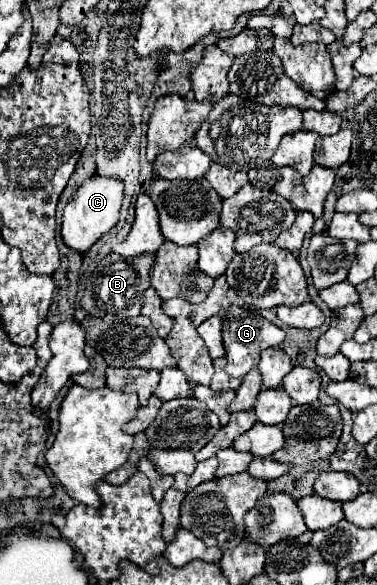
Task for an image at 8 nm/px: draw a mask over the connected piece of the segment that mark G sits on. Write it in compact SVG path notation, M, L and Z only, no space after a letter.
M231 305L227 309L223 309L221 313L221 321L223 321L223 345L225 345L225 357L227 357L227 373L231 377L245 377L251 369L257 367L259 363L259 355L263 349L269 347L277 347L283 343L285 339L285 331L279 329L277 325L273 325L271 321L267 321L263 315L259 315L259 311L253 309L243 309L239 305Z

